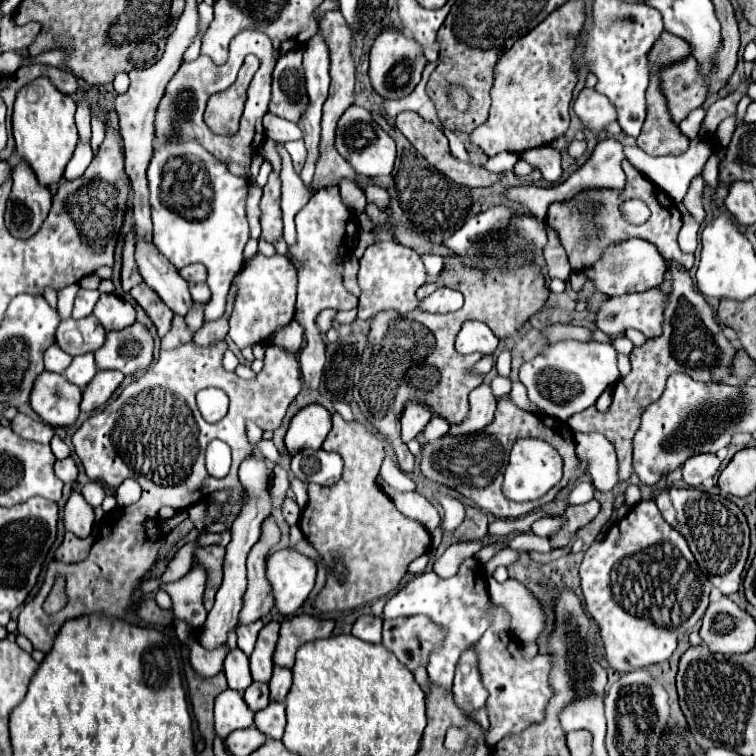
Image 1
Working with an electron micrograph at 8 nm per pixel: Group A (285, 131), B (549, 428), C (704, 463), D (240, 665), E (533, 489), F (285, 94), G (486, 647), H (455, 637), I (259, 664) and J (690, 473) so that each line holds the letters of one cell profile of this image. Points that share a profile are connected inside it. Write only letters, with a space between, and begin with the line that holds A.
A
B
C J
D
E
F
G
H
I

